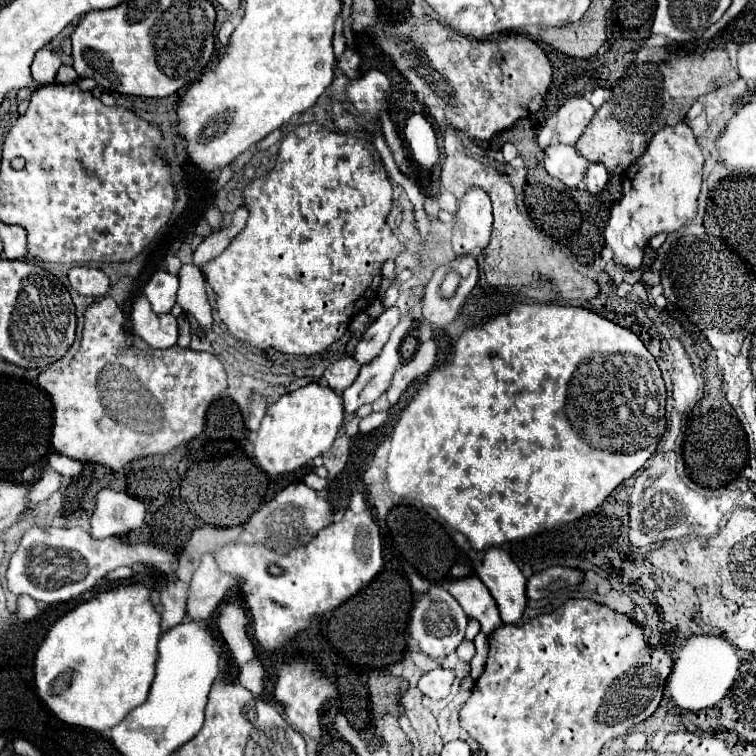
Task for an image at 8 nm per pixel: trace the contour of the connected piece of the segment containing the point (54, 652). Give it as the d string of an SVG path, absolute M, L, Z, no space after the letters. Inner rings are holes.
M142 584L118 586L100 592L92 600L80 604L64 618L60 618L46 634L46 640L36 652L34 686L44 706L64 724L88 728L94 732L110 730L124 720L124 716L140 706L150 690L156 674L156 654L160 638L160 614L150 604L150 590Z

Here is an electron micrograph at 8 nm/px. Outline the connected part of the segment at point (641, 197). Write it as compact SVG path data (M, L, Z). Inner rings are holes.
M686 122L666 126L654 134L644 156L626 170L622 178L622 200L614 204L604 232L618 266L636 272L642 266L644 246L654 234L674 232L696 216L702 164L704 156Z

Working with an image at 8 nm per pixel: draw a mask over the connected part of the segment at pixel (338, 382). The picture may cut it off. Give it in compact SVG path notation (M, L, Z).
M342 358L332 362L326 370L324 370L324 382L334 390L334 392L344 392L358 376L360 366L354 358Z

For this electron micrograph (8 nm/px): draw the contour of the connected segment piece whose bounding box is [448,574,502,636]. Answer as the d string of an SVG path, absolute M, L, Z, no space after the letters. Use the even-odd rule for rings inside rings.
M472 574L462 580L450 580L448 592L458 600L458 604L462 606L468 618L474 618L480 622L482 632L486 636L492 634L498 626L502 626L496 602L492 600L488 588L478 576Z

